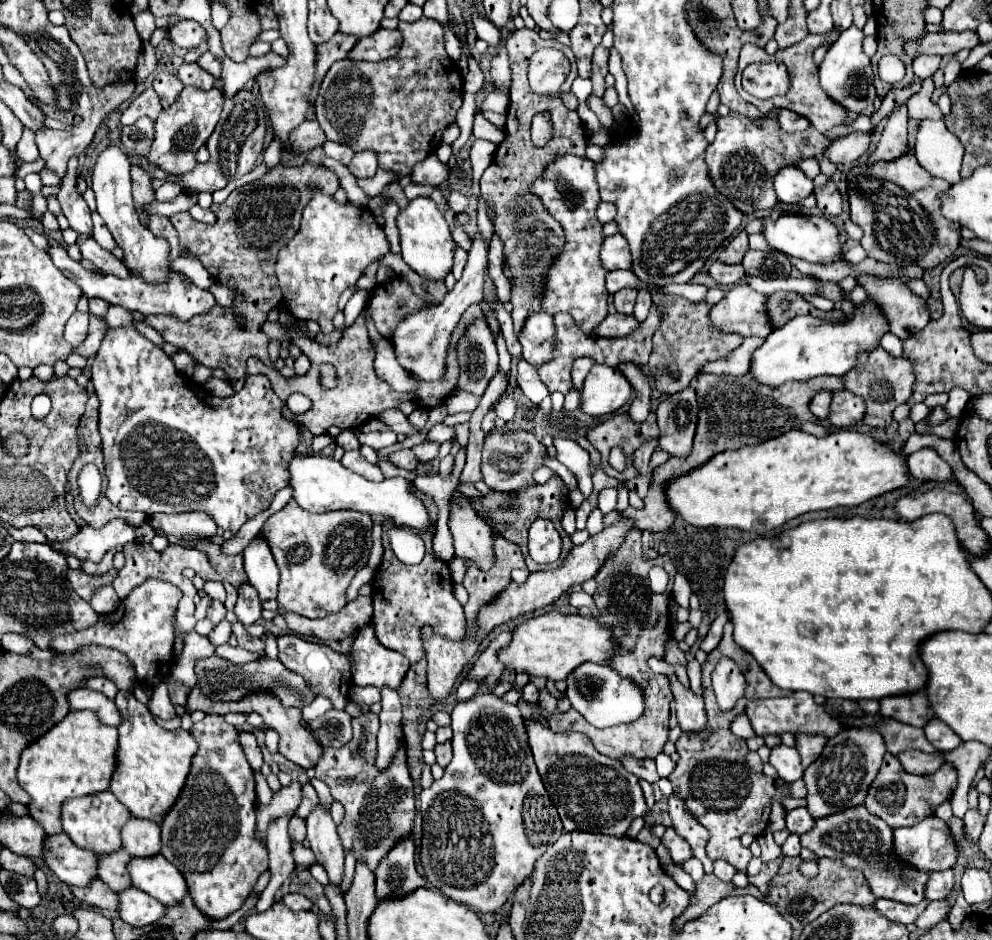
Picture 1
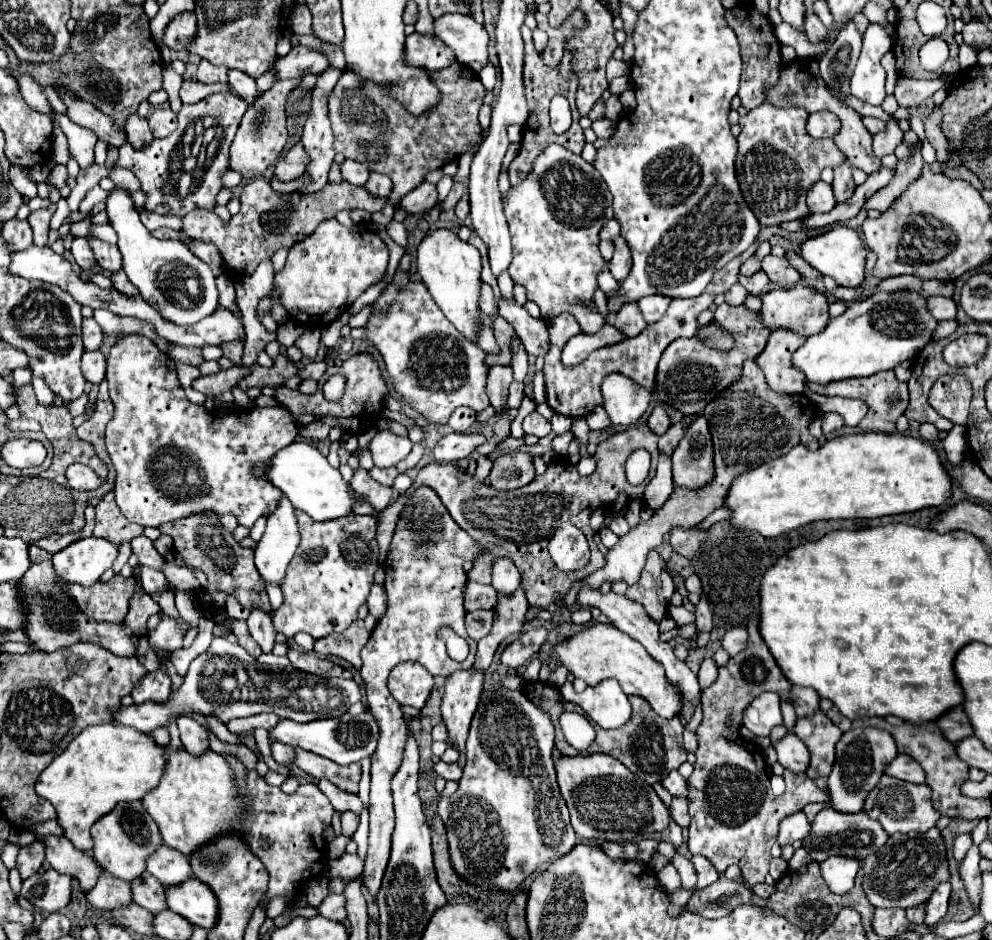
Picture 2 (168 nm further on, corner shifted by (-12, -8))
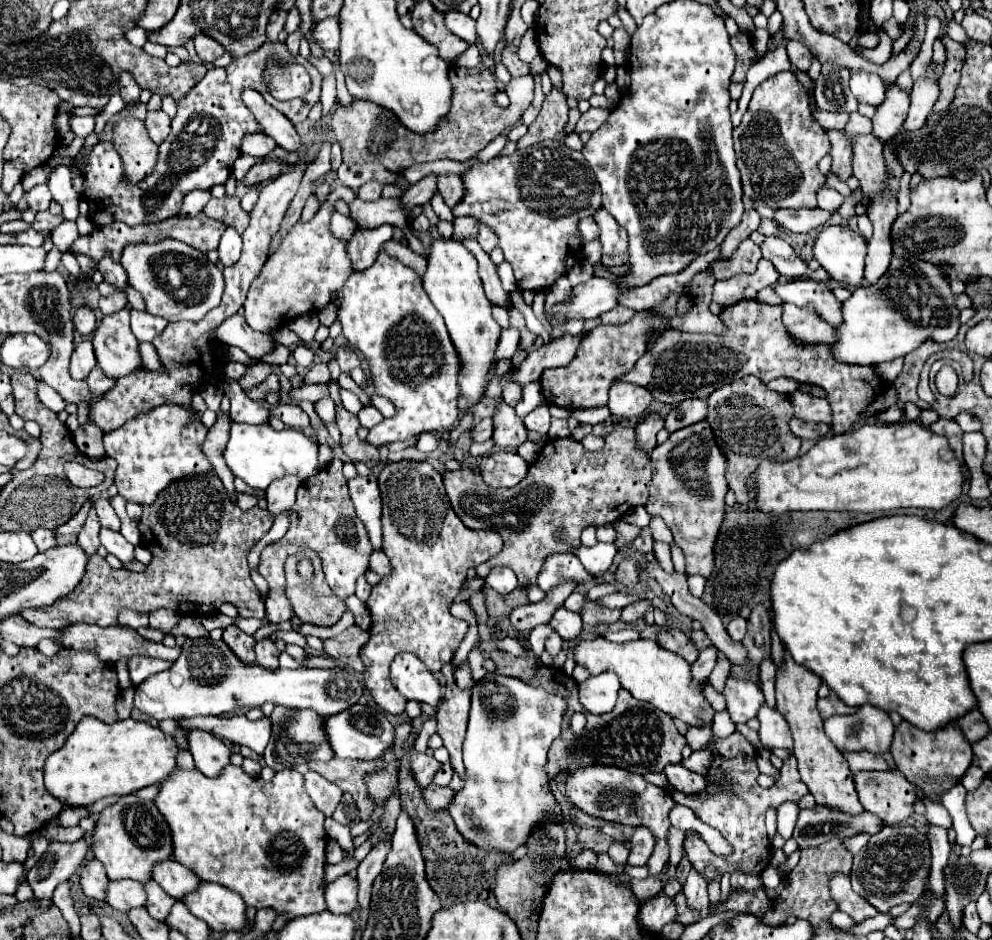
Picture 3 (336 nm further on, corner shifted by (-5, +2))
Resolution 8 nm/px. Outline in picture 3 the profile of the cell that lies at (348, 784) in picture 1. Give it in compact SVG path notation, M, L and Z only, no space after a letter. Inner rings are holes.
M307 772L305 776L305 790L309 794L309 798L313 800L313 804L325 814L325 816L331 816L333 810L337 808L337 804L341 802L341 790L339 786L327 782L323 776L315 774L315 772Z

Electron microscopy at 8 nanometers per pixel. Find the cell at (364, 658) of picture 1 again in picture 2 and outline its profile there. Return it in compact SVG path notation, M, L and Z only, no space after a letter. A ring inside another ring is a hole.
M406 662L398 664L398 668L392 668L388 688L400 704L422 708L434 688L434 678L422 664Z

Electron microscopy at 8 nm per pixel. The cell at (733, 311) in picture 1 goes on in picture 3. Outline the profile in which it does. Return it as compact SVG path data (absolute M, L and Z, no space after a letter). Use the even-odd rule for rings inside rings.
M799 278L799 280L791 280L787 284L779 284L779 286L775 286L775 290L783 298L783 302L791 302L795 306L813 304L817 308L817 312L823 316L823 320L833 326L839 326L839 322L843 322L841 302L835 298L835 294L827 282Z

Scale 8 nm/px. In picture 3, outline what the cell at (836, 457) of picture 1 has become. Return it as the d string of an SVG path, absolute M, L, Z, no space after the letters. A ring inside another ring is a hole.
M897 422L897 424L865 424L857 430L849 430L845 434L833 434L829 438L821 438L805 456L801 458L793 458L789 462L771 462L771 460L765 460L761 462L761 466L757 468L755 476L749 478L749 484L751 486L757 486L757 508L763 510L765 514L785 514L785 512L791 512L791 510L825 510L825 512L831 512L831 510L837 510L837 512L887 512L887 510L899 510L899 508L929 508L929 510L941 510L945 506L949 506L953 500L957 500L961 494L963 494L963 484L965 484L965 472L963 472L963 466L961 462L957 460L955 452L951 452L951 446L947 442L947 438L931 432L929 428L917 424L917 422Z

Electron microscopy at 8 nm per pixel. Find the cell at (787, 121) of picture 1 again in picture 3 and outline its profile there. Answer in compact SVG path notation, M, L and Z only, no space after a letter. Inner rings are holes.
M815 110L813 112L813 118L823 126L823 128L837 128L837 130L843 130L847 120L849 120L849 114L843 114L843 112L823 112L823 110Z

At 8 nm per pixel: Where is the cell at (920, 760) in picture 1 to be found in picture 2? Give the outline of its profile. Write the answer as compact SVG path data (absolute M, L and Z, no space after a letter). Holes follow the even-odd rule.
M898 754L892 764L886 768L886 774L894 776L894 778L900 778L900 780L906 780L906 782L926 782L926 774L922 770L922 766L912 758L912 756L906 756L906 754Z

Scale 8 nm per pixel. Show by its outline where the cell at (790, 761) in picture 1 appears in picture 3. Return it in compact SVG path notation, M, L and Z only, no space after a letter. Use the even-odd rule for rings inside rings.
M763 704L763 706L759 708L757 718L759 718L759 722L761 722L759 736L761 736L761 744L763 744L763 746L787 748L787 750L793 748L791 730L789 730L785 718L783 718L775 708L769 708L767 704Z

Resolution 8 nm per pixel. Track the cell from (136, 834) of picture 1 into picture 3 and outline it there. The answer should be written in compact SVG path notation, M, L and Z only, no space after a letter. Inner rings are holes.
M167 860L167 862L161 862L159 866L155 866L153 880L159 886L163 886L163 890L177 902L181 902L187 894L195 892L201 882L189 868L185 868L183 864L179 864L175 860Z

